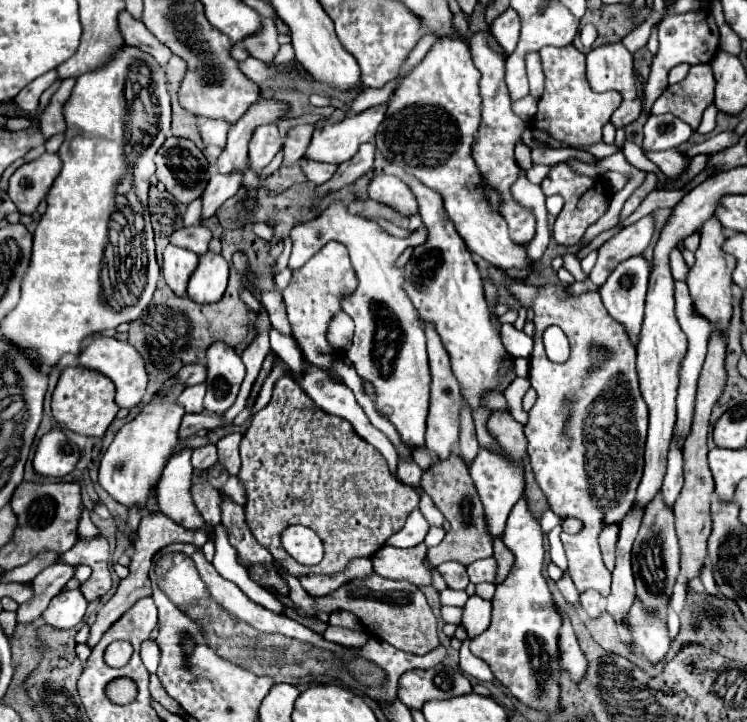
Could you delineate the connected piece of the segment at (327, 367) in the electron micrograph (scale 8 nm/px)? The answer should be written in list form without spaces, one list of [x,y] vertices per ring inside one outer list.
[[[329,242],[319,254],[315,254],[305,266],[301,266],[301,270],[293,272],[291,282],[281,292],[283,302],[287,306],[291,334],[297,340],[297,346],[301,348],[303,358],[307,360],[307,364],[325,370],[329,378],[333,378],[335,382],[343,382],[343,380],[333,370],[333,364],[337,362],[337,358],[325,358],[327,354],[333,352],[333,348],[325,338],[325,332],[333,314],[341,310],[341,300],[349,296],[355,286],[357,286],[357,278],[349,264],[349,254],[345,246],[341,246],[341,242]]]

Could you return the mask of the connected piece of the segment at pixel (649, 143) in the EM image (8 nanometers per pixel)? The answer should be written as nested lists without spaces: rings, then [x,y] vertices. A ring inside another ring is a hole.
[[[651,114],[643,132],[645,132],[643,150],[679,148],[693,134],[693,130],[673,114],[661,114],[661,116]]]

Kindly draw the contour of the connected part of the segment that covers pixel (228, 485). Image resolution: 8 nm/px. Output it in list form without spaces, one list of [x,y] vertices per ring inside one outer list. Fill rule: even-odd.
[[[231,476],[231,478],[219,488],[219,492],[221,492],[225,498],[229,498],[231,502],[239,504],[239,506],[245,506],[245,502],[247,502],[245,486],[241,484],[241,480],[239,480],[237,476]]]

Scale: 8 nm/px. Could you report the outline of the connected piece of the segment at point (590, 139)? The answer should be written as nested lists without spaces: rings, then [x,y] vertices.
[[[545,46],[539,50],[543,74],[545,74],[545,92],[539,100],[539,112],[533,118],[533,126],[547,130],[553,138],[565,140],[569,144],[597,144],[601,142],[601,130],[609,122],[613,110],[621,104],[621,94],[605,92],[597,94],[587,82],[585,54],[575,50],[575,46],[553,48]]]

